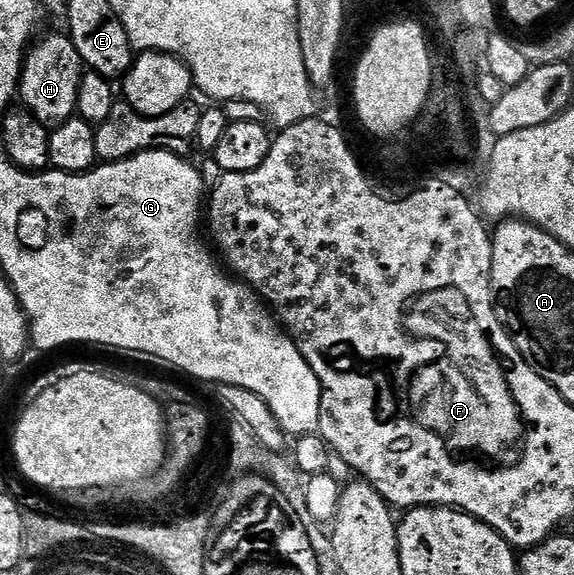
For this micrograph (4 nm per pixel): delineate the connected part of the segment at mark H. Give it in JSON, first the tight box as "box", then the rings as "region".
{"box":[18,33,86,127],"region":[[[52,33],[44,38],[41,36],[29,48],[24,58],[24,70],[20,73],[18,90],[19,96],[24,96],[23,108],[31,111],[38,123],[49,127],[61,125],[77,116],[78,87],[86,72],[82,55],[78,55],[78,47],[74,47],[71,37],[60,33]]]}

